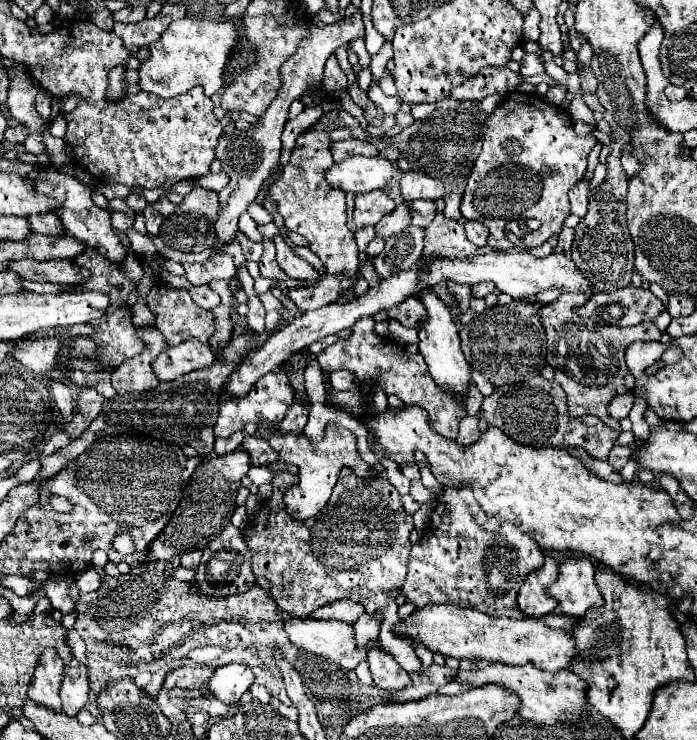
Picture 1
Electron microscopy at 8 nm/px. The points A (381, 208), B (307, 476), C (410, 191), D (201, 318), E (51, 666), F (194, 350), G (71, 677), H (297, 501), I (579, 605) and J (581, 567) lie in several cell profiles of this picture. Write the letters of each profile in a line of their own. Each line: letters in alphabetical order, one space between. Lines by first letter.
A
B H
C
D
E
F
G
I J

